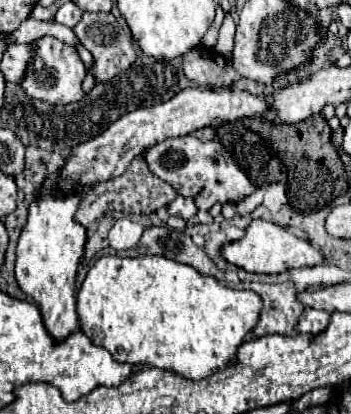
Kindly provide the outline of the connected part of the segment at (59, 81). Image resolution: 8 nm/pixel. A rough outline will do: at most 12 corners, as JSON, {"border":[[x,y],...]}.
{"border":[[37,39],[21,87],[53,105],[79,101],[87,69],[73,47]]}

